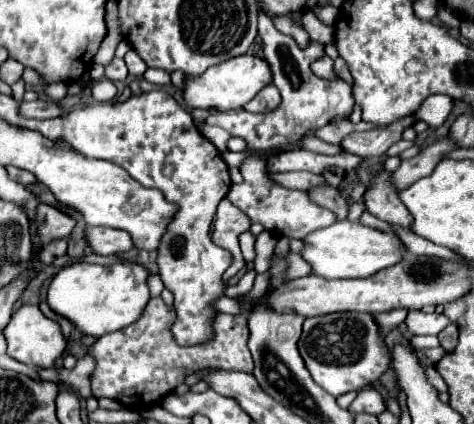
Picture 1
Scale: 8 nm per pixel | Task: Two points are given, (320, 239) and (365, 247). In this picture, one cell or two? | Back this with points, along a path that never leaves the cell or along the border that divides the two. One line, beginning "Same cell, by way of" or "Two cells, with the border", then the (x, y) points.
Same cell, by way of (343, 243)

